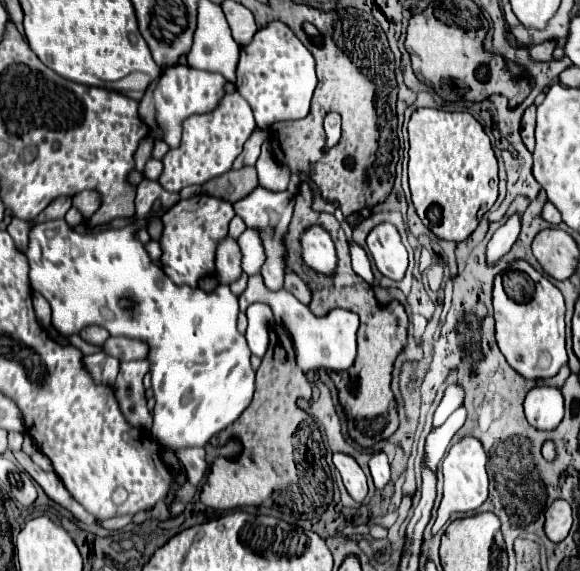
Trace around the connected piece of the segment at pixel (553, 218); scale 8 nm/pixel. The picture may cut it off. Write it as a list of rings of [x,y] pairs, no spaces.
[[[546,202],[546,204],[544,204],[542,218],[544,218],[546,222],[550,222],[550,224],[560,224],[560,222],[562,222],[562,218],[560,218],[560,212],[556,210],[556,206],[554,206],[552,202]]]

